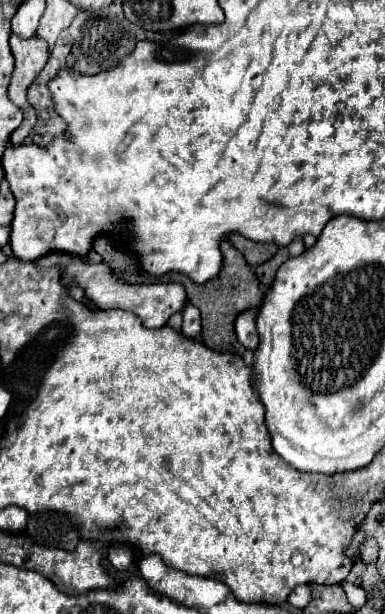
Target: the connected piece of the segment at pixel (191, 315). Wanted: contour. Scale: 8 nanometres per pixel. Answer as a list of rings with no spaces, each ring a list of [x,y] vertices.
[[[190,303],[182,309],[182,333],[186,337],[196,337],[200,333],[200,311]]]

